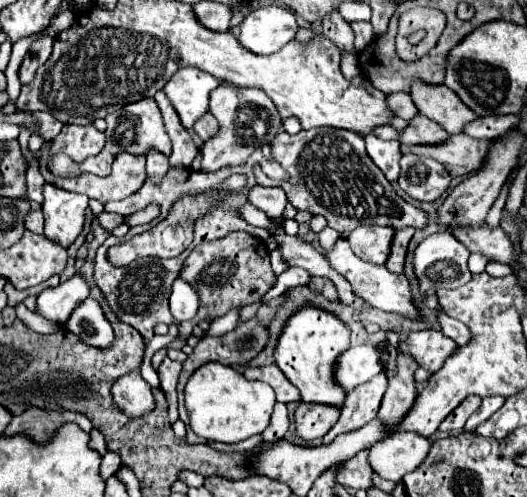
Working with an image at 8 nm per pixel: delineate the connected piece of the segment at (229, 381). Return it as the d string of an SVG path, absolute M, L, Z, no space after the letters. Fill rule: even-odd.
M208 363L196 369L196 373L188 379L184 397L192 431L204 439L222 443L238 443L256 433L262 433L270 423L272 407L276 403L274 389L270 385L264 385L262 381L248 381L232 367L216 363Z

